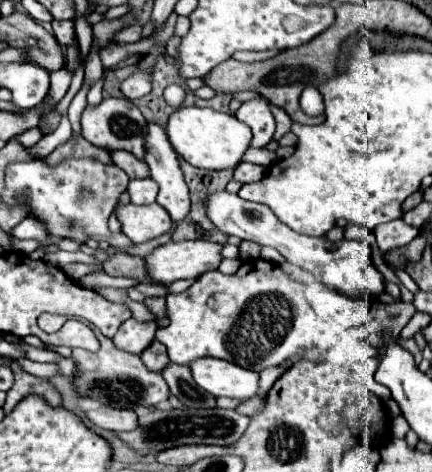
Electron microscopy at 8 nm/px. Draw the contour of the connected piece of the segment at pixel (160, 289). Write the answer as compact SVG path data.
M139 284L135 288L139 292L143 292L145 296L167 296L167 286L159 286L159 284Z

